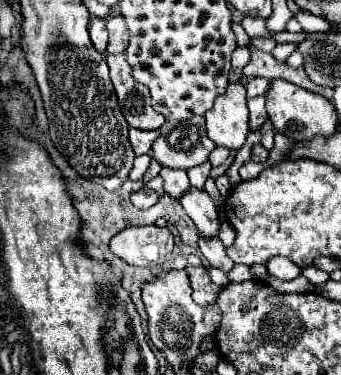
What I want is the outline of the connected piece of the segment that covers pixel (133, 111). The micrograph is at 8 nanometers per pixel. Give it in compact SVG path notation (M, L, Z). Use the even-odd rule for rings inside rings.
M125 53L107 55L107 61L109 61L109 75L119 99L119 107L129 127L147 131L159 129L165 123L165 117L153 111L147 87L131 77L131 67L125 61Z

